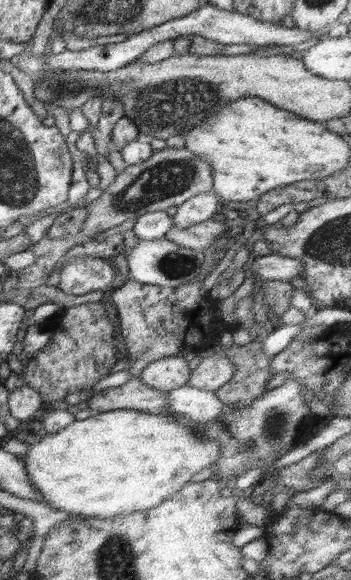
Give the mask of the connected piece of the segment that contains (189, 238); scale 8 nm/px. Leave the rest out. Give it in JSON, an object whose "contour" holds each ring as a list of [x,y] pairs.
{"contour":[[[213,218],[199,224],[191,224],[185,228],[173,225],[165,235],[167,240],[183,248],[191,248],[197,251],[207,250],[213,246],[213,242],[229,229],[229,225],[222,224]]]}

